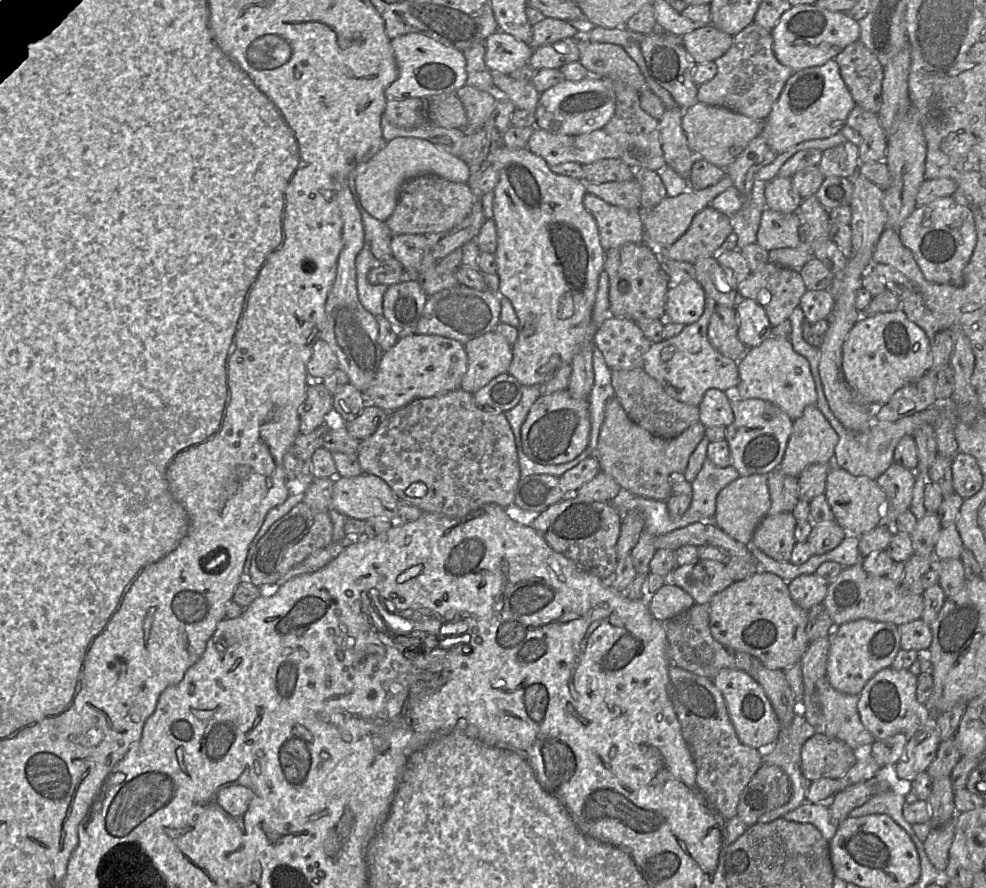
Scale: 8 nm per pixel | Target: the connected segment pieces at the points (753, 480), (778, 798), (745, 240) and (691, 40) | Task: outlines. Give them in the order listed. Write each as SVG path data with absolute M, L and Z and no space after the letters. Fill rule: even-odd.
M766 475L739 476L718 493L713 523L738 542L749 544L756 527L768 514L770 506L771 495Z
M762 764L740 794L738 816L750 827L764 813L785 804L791 793L787 774L776 765Z
M754 183L751 195L739 211L731 216L733 232L738 236L737 250L757 241L757 231L763 210L766 208L764 183Z
M710 24L685 33L681 41L698 64L715 61L724 55L733 43L733 36Z

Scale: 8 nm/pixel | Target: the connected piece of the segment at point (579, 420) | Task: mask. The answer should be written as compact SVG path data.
M568 390L542 394L531 406L521 426L521 444L525 455L543 465L572 461L589 445L591 419L588 399L576 399Z

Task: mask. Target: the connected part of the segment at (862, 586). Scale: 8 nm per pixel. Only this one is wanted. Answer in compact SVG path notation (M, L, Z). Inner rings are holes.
M861 564L843 568L837 578L828 584L823 603L836 626L859 619L869 619L900 626L922 618L924 608L923 595L908 591L900 582L887 576L873 576L867 573Z

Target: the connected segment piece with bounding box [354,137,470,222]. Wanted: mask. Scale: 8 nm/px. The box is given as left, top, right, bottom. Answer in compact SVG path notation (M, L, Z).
M396 137L384 143L371 158L356 167L354 178L361 206L375 219L385 222L394 212L403 185L418 176L436 175L456 183L468 183L470 167L432 142L417 137Z

